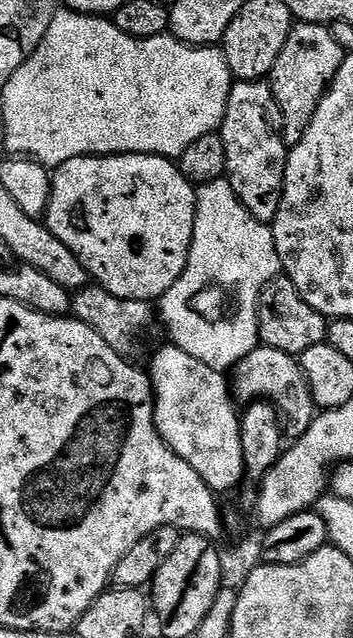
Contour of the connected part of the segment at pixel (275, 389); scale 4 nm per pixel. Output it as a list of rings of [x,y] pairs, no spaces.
[[[260,344],[230,371],[229,385],[232,395],[240,403],[243,401],[243,404],[250,404],[260,400],[270,402],[288,423],[292,422],[292,426],[289,426],[292,439],[298,440],[302,434],[309,432],[315,422],[317,407],[296,355],[277,352],[277,348]]]

